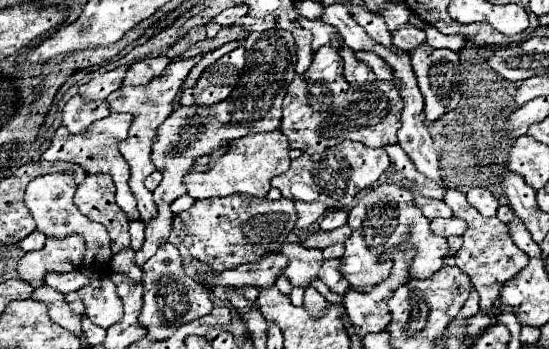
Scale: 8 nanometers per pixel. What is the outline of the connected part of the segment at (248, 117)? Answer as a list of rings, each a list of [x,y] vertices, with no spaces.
[[[268,29],[262,33],[250,33],[246,39],[246,67],[244,67],[244,83],[236,85],[230,97],[216,105],[190,105],[178,107],[166,117],[166,121],[158,127],[152,145],[152,163],[158,171],[162,171],[164,179],[154,189],[154,203],[158,207],[158,217],[146,225],[146,241],[142,249],[136,251],[136,263],[144,267],[148,257],[152,257],[162,241],[170,235],[172,225],[172,211],[170,203],[186,193],[182,187],[182,177],[192,169],[194,157],[202,157],[206,153],[214,153],[216,149],[224,147],[232,139],[276,131],[280,127],[282,117],[282,99],[290,81],[294,79],[296,67],[296,45],[288,31],[284,29]]]

